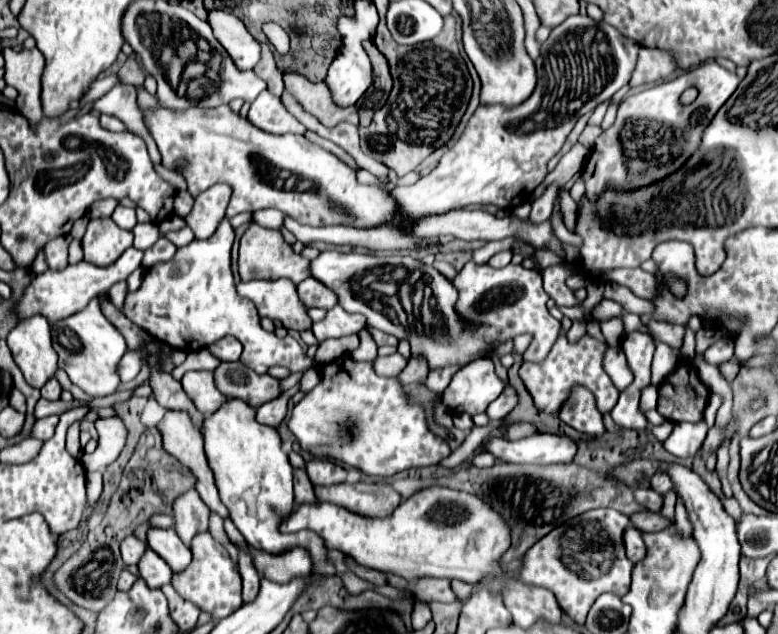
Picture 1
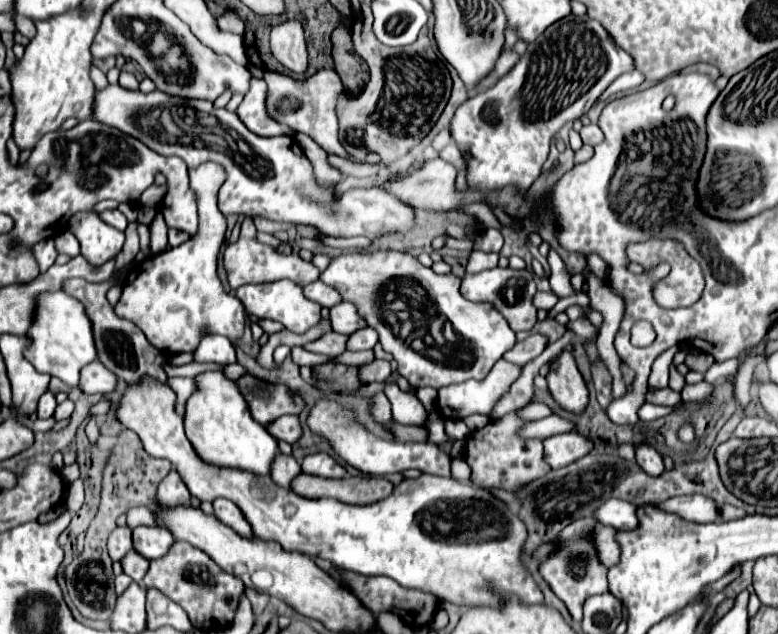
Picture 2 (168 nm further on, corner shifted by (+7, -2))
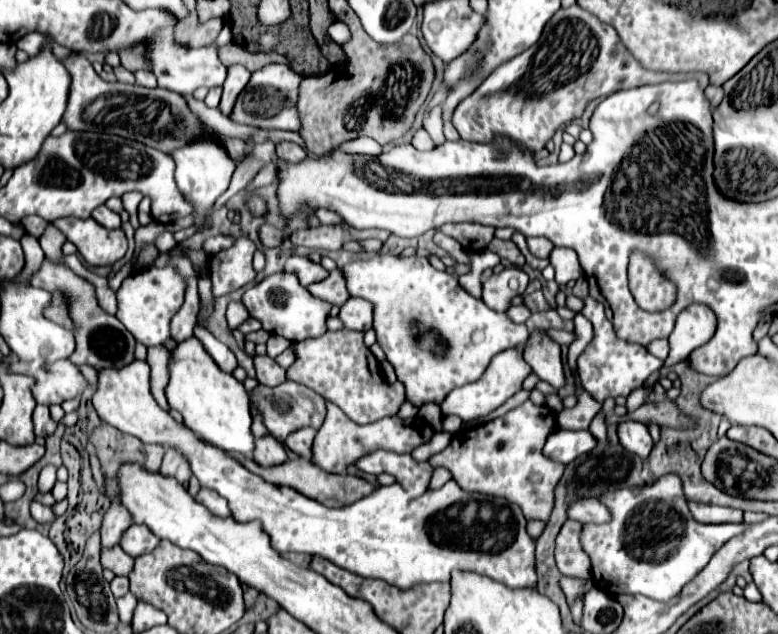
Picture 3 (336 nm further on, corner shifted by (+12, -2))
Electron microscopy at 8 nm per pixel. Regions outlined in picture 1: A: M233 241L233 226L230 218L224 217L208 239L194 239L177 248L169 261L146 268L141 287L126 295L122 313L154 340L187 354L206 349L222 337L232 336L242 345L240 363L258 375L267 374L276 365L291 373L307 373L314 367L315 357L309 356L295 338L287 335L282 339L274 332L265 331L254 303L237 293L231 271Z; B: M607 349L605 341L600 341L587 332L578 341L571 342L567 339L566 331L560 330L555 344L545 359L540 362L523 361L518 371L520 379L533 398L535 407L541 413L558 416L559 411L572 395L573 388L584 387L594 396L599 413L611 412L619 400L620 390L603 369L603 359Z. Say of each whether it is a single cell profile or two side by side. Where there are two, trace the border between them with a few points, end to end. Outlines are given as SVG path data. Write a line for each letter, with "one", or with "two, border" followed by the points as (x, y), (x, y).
A: one
B: one

